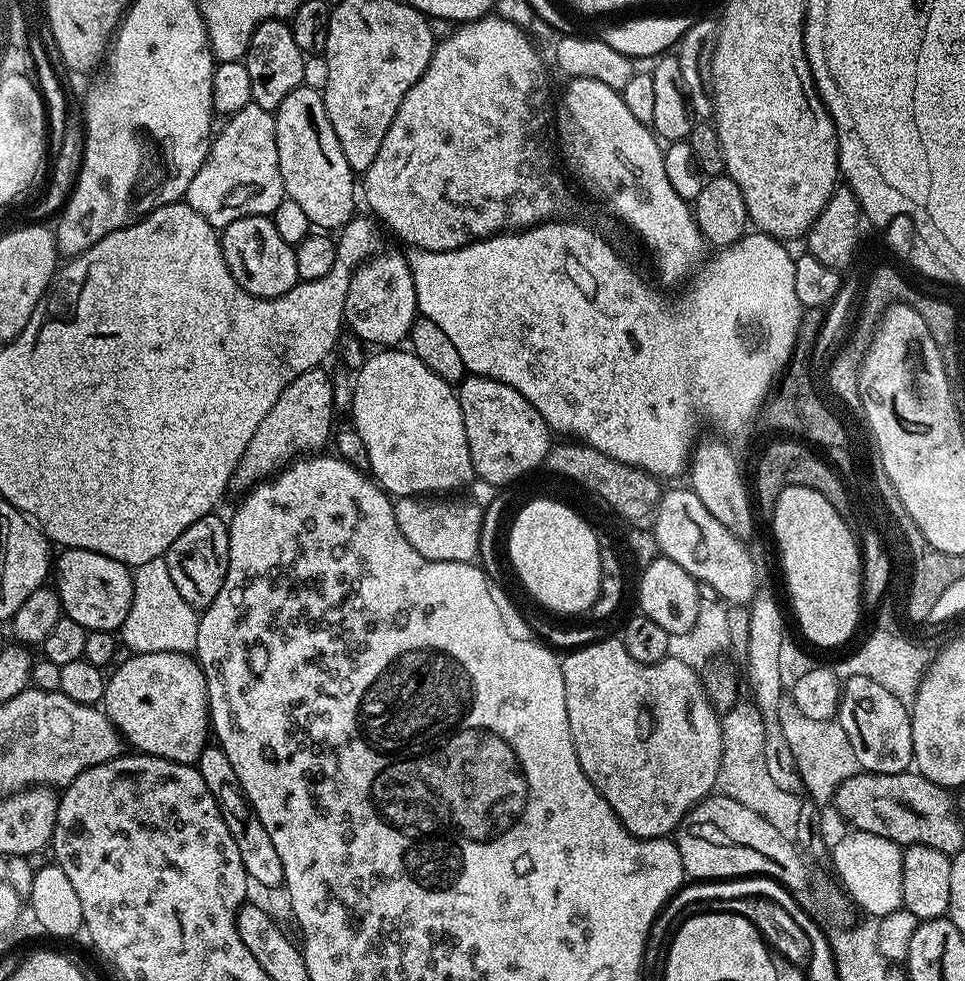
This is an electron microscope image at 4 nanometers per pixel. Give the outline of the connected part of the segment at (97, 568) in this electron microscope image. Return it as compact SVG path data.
M65 548L59 553L61 556L54 560L54 587L63 615L74 618L89 632L115 633L124 624L126 614L130 610L132 601L132 572L127 564L118 562L114 558L106 558L106 554L98 554L94 550L81 548Z

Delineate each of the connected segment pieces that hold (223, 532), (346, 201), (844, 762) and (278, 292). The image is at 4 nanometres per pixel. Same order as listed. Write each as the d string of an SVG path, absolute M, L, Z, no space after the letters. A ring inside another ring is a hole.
M219 514L203 516L194 522L194 526L186 526L186 530L174 538L166 559L170 566L170 578L174 578L174 586L178 586L178 594L182 594L182 598L186 598L192 608L208 608L210 602L214 602L218 590L222 590L228 569L228 525L225 517Z
M296 88L282 98L282 106L276 108L274 115L278 166L285 197L298 202L306 218L310 218L313 229L343 228L357 211L358 184L352 181L354 173L346 162L346 154L342 154L342 146L338 146L334 126L330 126L323 95L313 88Z
M781 702L778 706L778 722L782 726L782 734L790 746L790 754L794 754L794 762L798 766L800 783L813 801L831 801L836 794L836 787L846 778L855 776L861 771L858 758L854 758L854 746L850 746L850 738L846 738L846 730L842 730L839 719L819 720L806 718L802 710L791 702Z
M247 216L230 222L220 232L220 245L230 274L252 296L269 300L286 294L298 282L296 249L282 242L278 230L274 230L274 222L267 216Z

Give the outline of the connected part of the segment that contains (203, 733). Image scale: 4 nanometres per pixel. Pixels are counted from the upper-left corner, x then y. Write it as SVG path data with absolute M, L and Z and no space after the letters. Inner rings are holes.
M137 652L129 657L129 660L121 659L115 665L116 673L107 677L102 701L104 715L112 721L121 737L136 747L133 749L137 753L166 758L179 764L195 765L210 740L208 691L204 671L191 655L183 652Z

